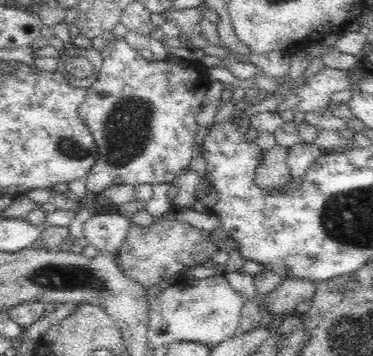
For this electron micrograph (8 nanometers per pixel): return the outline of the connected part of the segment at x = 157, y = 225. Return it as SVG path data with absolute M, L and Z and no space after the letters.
M164 214L149 226L130 223L127 236L117 250L116 263L129 278L150 288L165 278L177 279L187 268L211 259L218 250L217 243L205 236L203 229L185 221L167 219Z

